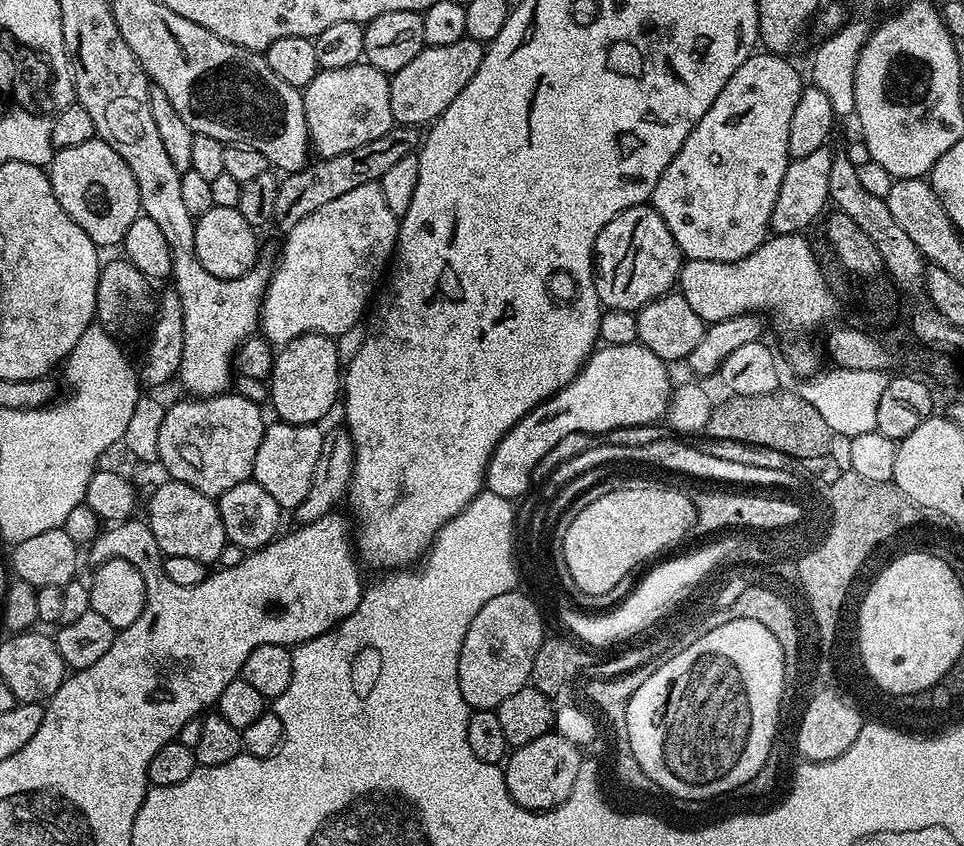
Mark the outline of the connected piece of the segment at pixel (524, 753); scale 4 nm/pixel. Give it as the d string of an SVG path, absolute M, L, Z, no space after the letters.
M553 730L542 734L542 738L534 738L534 742L526 742L526 746L515 749L507 757L503 765L506 778L506 790L518 806L531 812L547 812L549 808L557 808L570 794L574 786L574 778L580 776L581 749L570 742L559 732Z

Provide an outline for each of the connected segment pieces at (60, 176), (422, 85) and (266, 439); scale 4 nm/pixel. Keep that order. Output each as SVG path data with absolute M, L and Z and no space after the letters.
M93 138L82 142L82 146L59 149L46 171L54 198L58 198L58 202L62 202L62 210L66 210L66 214L70 214L70 218L74 218L74 222L90 234L97 249L123 245L126 230L130 230L134 218L142 215L138 182L134 182L130 166L122 162L119 154L105 140Z
M467 38L454 42L454 46L426 46L417 56L410 58L402 70L391 73L388 85L393 121L400 126L431 125L448 109L450 102L454 102L454 98L466 90L466 82L478 74L484 49L481 41Z
M272 422L265 427L262 442L258 442L258 454L254 454L252 479L281 510L295 510L310 491L311 478L318 456L322 453L325 433L320 424L286 424Z

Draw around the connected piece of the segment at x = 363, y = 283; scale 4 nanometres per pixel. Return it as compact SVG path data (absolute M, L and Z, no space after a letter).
M379 183L358 186L334 198L334 202L326 202L326 206L314 210L314 214L306 214L306 218L302 218L302 222L298 222L298 226L283 237L284 249L280 252L280 261L275 261L272 277L268 279L258 325L264 339L273 346L283 346L311 332L338 338L346 334L346 330L357 327L364 307L366 312L393 259L397 231L398 218L390 214L390 206L386 206L386 198L382 198Z

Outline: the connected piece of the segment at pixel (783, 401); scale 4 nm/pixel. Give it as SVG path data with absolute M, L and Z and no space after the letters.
M777 390L770 394L753 396L729 395L713 407L710 422L706 422L704 432L714 439L734 439L735 442L750 443L754 446L766 446L780 450L792 457L793 461L815 458L828 454L833 432L822 414L801 398L799 391L784 392Z

